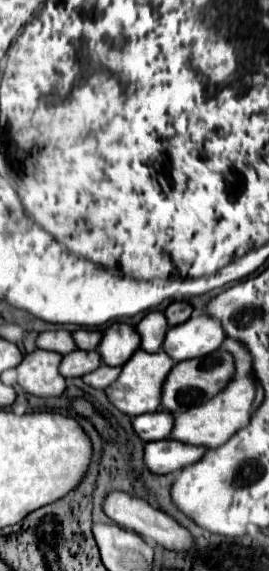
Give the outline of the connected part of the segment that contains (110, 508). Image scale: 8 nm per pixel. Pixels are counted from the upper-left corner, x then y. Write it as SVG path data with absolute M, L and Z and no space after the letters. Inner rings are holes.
M113 490L103 500L103 512L113 522L117 522L119 526L123 526L127 530L133 530L139 536L149 538L149 540L153 540L153 542L169 548L169 550L187 550L193 544L193 538L191 538L191 534L185 528L181 528L171 516L167 516L165 512L161 512L159 508L153 508L147 500L143 500L139 496L133 496L133 494L121 492L121 490Z

